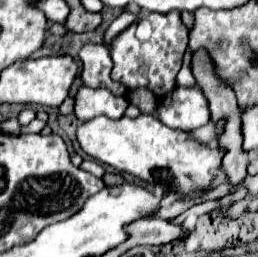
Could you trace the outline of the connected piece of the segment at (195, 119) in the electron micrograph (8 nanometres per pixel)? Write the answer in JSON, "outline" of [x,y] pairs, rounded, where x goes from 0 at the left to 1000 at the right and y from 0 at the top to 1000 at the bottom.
{"outline":[[[682,339],[651,370],[636,370],[597,447],[620,471],[659,479],[659,494],[705,502],[705,510],[752,510],[814,471],[798,377],[760,339],[736,339],[736,346]]]}

